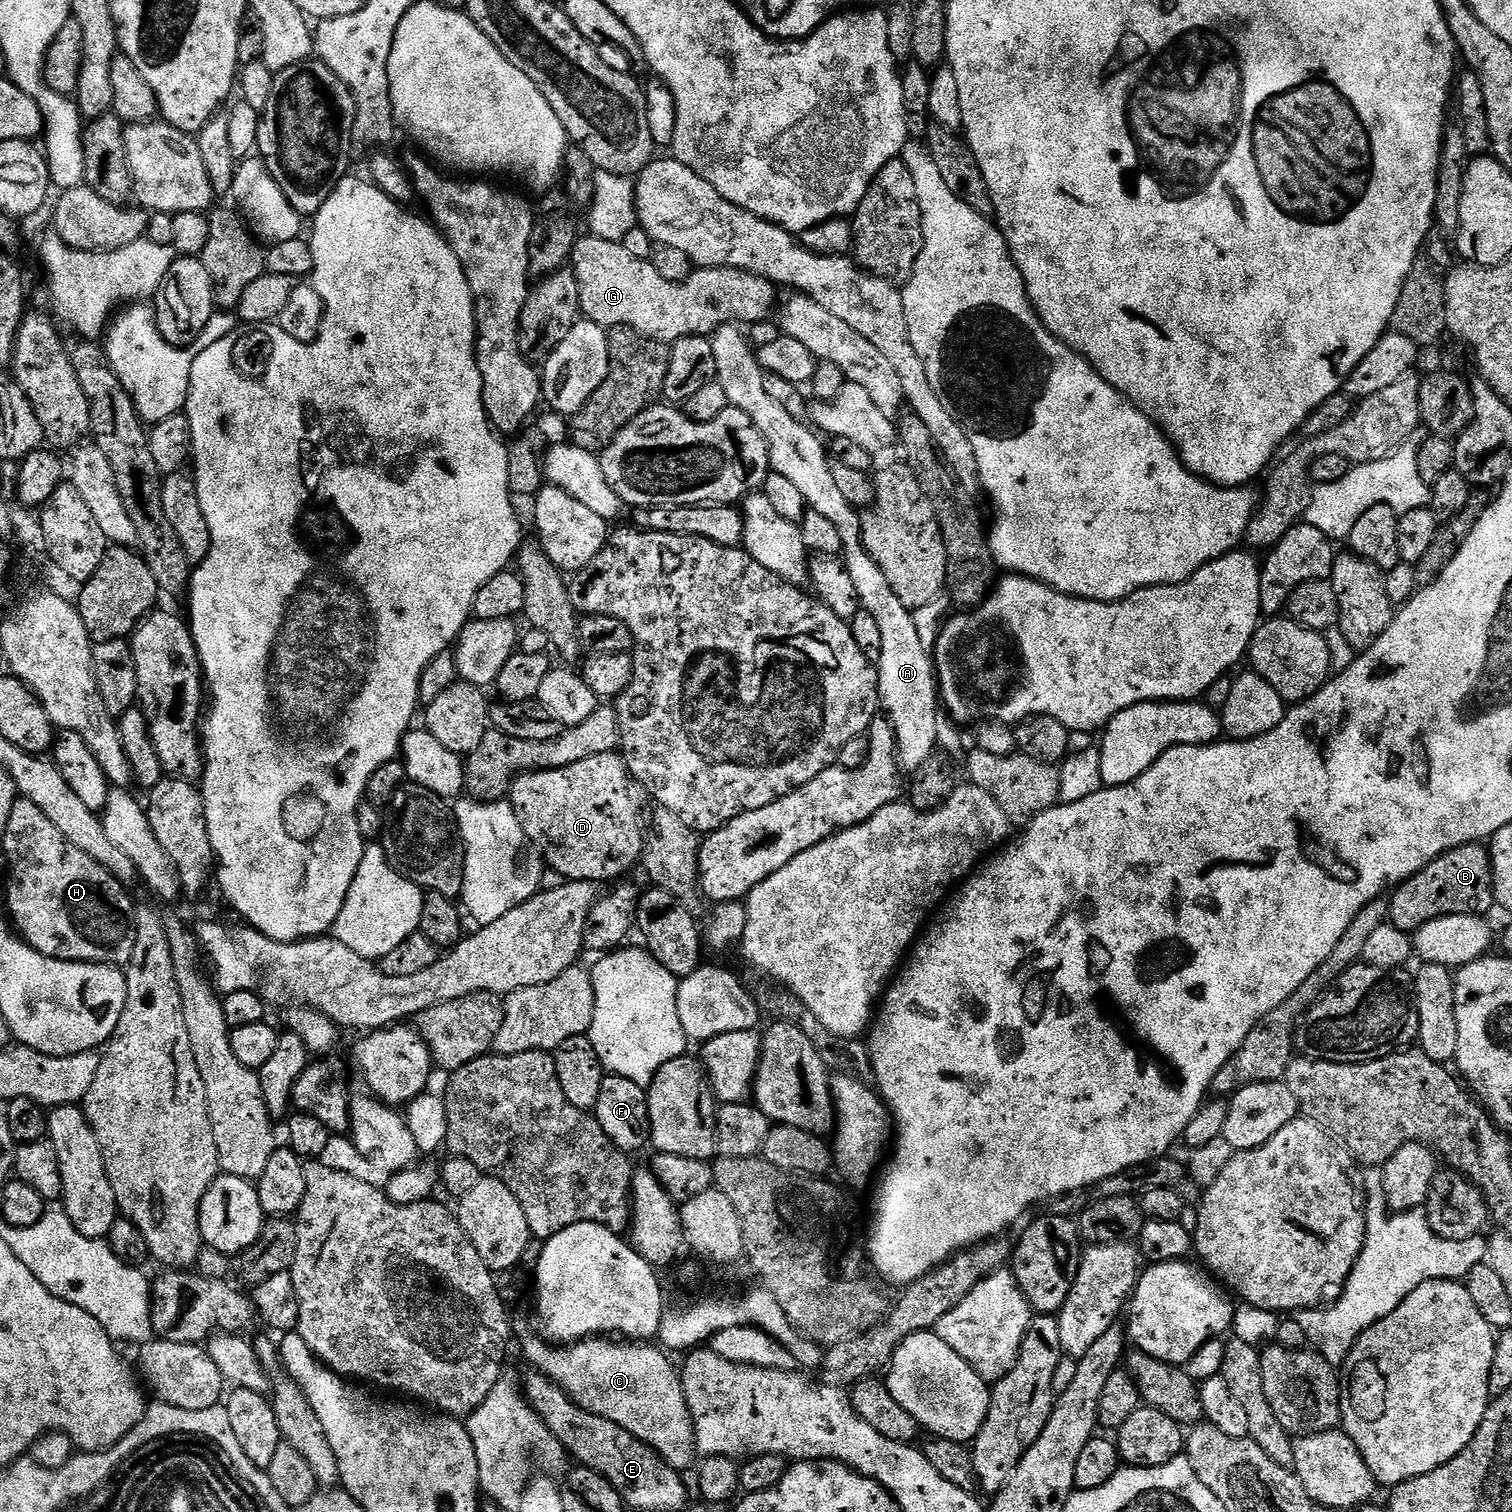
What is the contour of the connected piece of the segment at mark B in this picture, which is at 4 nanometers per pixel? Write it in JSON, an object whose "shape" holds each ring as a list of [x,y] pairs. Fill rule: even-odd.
{"shape":[[[1483,843],[1450,848],[1393,892],[1396,893],[1390,896],[1392,905],[1388,919],[1395,928],[1409,934],[1415,934],[1426,922],[1434,922],[1434,918],[1458,914],[1484,916],[1496,904],[1491,851]]]}

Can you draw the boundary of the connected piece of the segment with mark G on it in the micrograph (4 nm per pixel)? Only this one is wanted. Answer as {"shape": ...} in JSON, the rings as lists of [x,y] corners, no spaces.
{"shape":[[[591,234],[581,235],[577,239],[570,267],[578,280],[580,310],[587,319],[600,324],[605,330],[632,328],[646,338],[660,340],[669,346],[687,336],[711,337],[712,333],[724,324],[737,326],[757,324],[759,320],[769,319],[778,304],[777,285],[765,277],[760,277],[758,273],[743,272],[733,268],[696,268],[685,280],[670,282],[662,278],[658,270],[654,270],[651,260],[634,258],[634,254],[624,249],[623,243],[598,238]]]}

